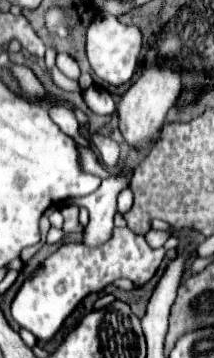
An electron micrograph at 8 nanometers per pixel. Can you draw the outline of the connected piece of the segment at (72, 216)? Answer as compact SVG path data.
M68 205L68 207L60 207L60 213L64 217L64 231L70 231L70 233L78 233L82 231L82 225L78 221L78 211L80 207L78 205Z

